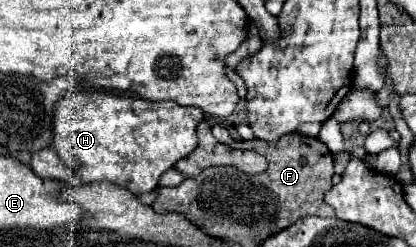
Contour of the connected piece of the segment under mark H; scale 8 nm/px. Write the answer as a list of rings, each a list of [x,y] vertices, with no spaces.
[[[78,90],[60,99],[54,116],[54,148],[62,160],[76,168],[82,182],[108,180],[112,184],[128,188],[132,194],[150,192],[158,186],[158,178],[172,168],[180,158],[188,156],[196,146],[196,126],[202,122],[204,112],[200,108],[180,106],[172,100],[150,102],[142,98],[116,96],[106,91]]]

